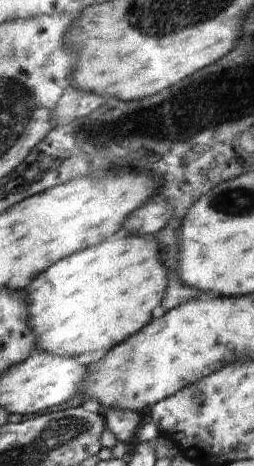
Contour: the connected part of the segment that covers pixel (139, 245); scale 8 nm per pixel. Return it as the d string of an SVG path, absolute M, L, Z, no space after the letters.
M128 229L122 233L117 234L111 239L104 240L99 245L79 250L70 256L64 257L59 261L50 265L43 273L35 276L35 279L24 289L26 293L26 301L28 305L28 324L36 333L36 347L39 350L57 354L58 356L73 356L79 357L83 353L95 353L95 351L108 351L115 344L121 343L125 338L133 335L137 330L140 330L145 324L148 324L153 317L151 311L161 305L161 299L165 295L166 285L168 284L168 271L163 262L165 248L157 243L155 237L137 236Z

